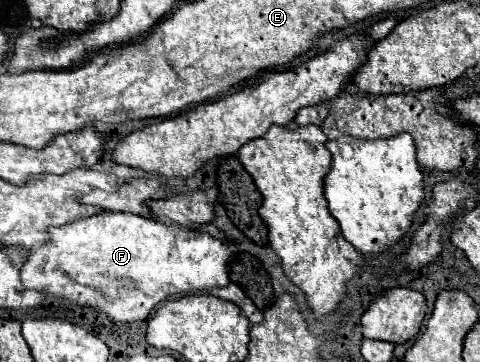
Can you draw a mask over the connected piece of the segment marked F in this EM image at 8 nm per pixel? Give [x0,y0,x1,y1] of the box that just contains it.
[22,212,234,322]

